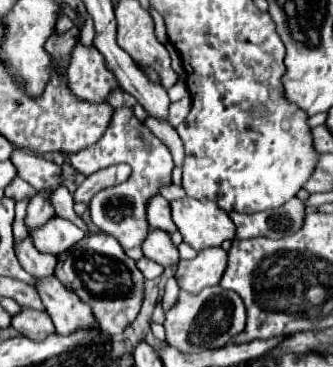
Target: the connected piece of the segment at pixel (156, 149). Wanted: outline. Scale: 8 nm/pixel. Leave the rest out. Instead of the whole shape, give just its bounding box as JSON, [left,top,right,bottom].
[66,107,174,249]

